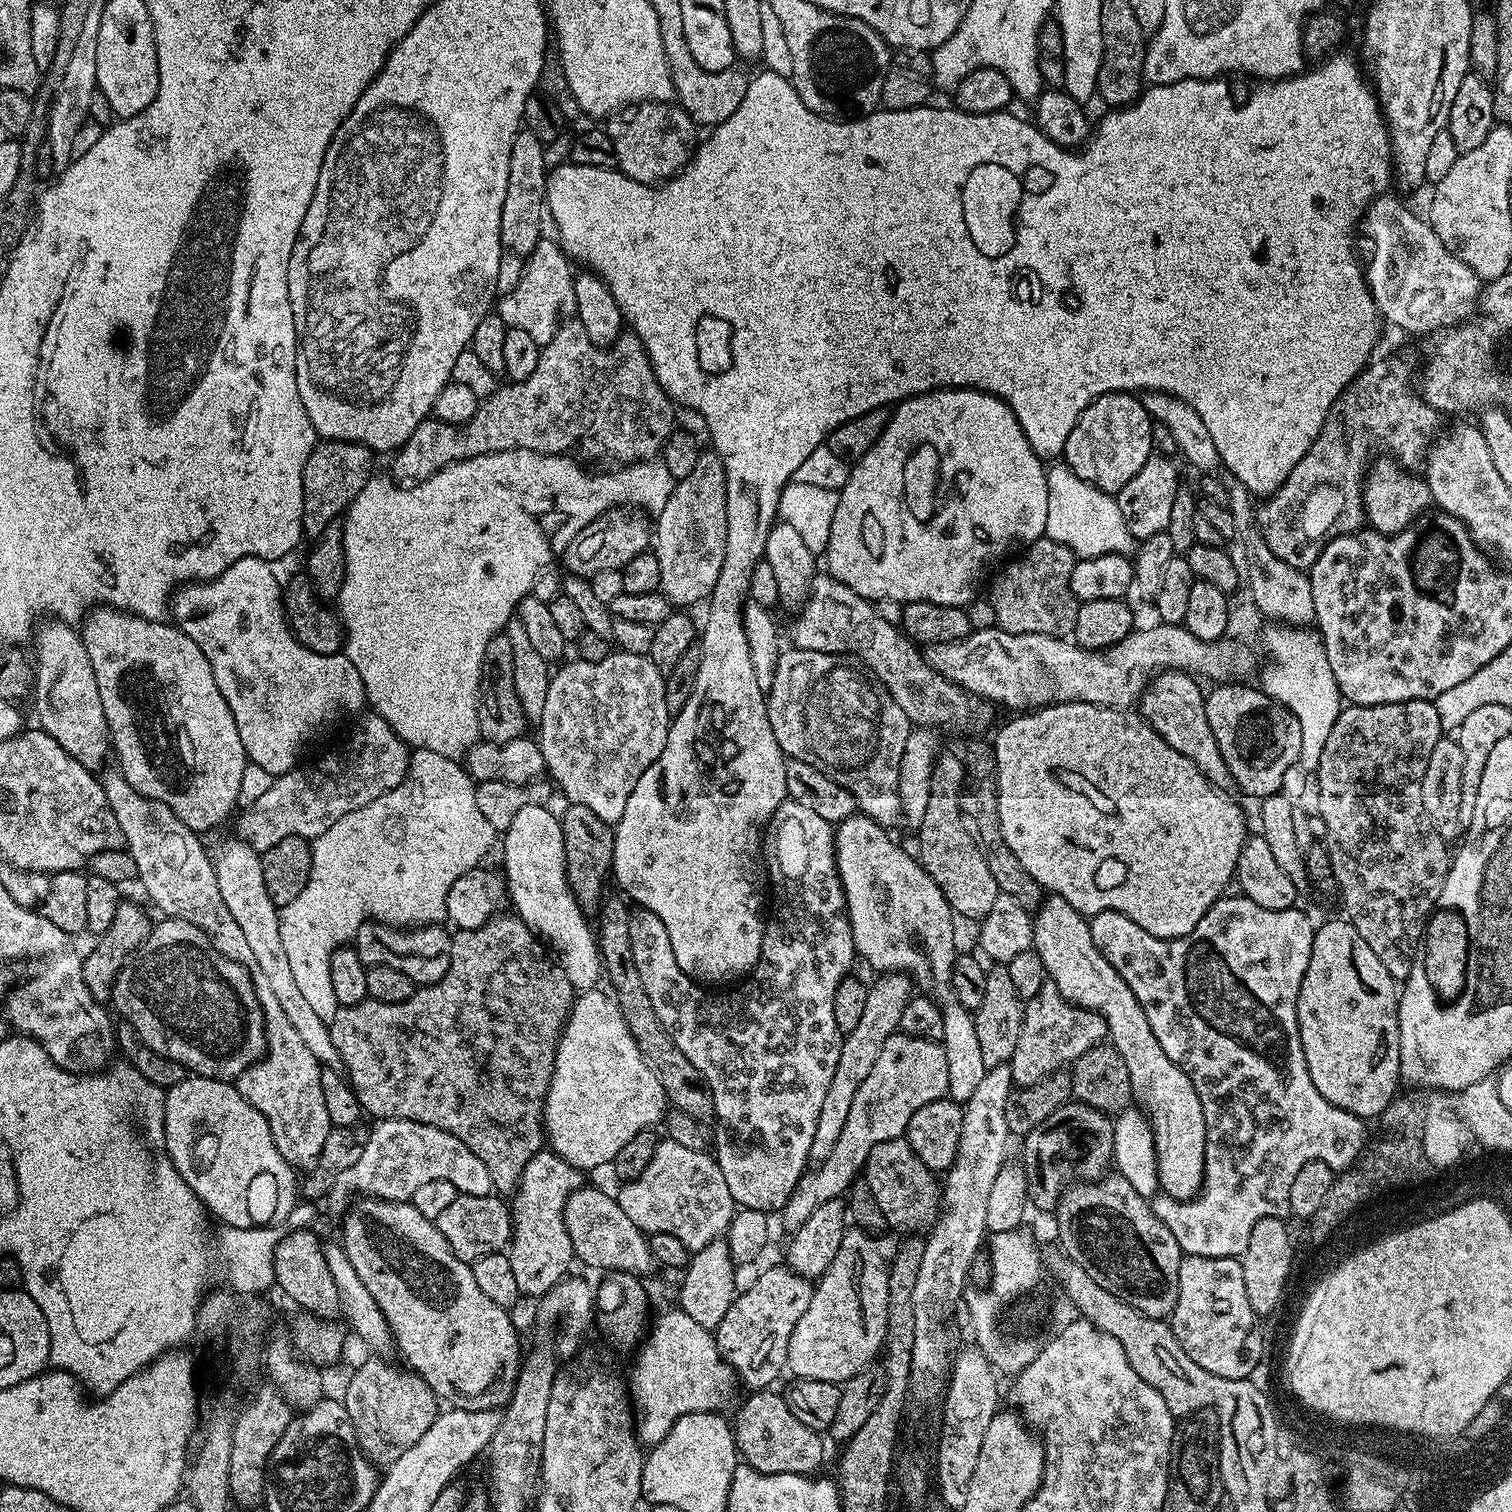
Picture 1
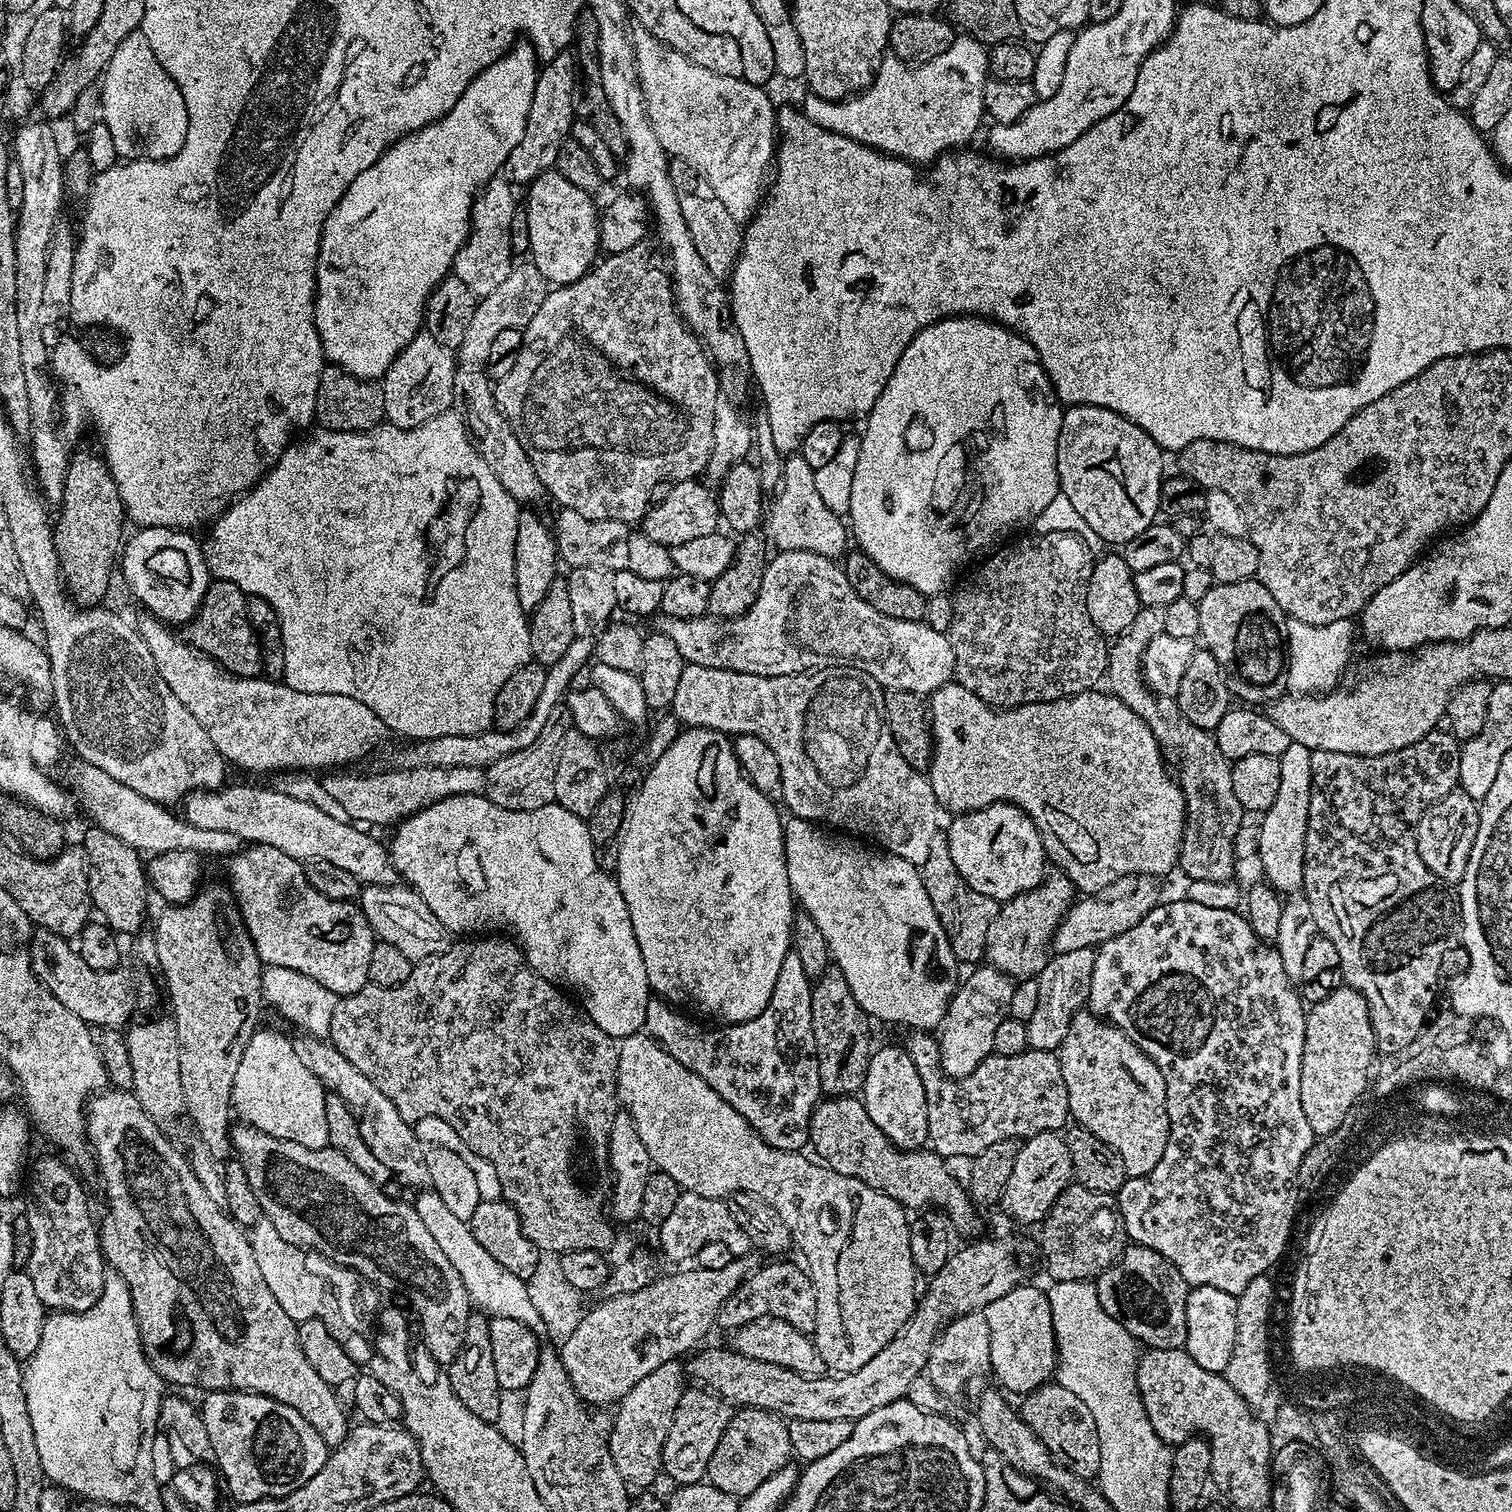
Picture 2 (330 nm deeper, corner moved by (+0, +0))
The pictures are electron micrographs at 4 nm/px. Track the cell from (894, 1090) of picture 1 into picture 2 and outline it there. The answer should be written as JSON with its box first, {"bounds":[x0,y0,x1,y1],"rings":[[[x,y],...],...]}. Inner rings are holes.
{"bounds":[938,966,1014,1078],"rings":[[[976,966],[969,972],[972,973],[965,980],[963,977],[962,983],[957,987],[955,994],[952,995],[952,1000],[948,1004],[948,1012],[944,1016],[944,1023],[938,1032],[938,1051],[940,1053],[938,1067],[949,1078],[968,1076],[987,1056],[993,1055],[994,1034],[1006,1018],[1008,1003],[1014,987],[1011,976],[1003,975],[991,966]]]}

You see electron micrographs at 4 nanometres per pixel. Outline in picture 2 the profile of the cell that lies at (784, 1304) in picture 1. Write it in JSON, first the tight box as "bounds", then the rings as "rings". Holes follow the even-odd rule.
{"bounds":[660,1386,733,1486],"rings":[[[692,1386],[670,1416],[668,1436],[664,1439],[663,1450],[660,1451],[663,1475],[668,1475],[676,1486],[701,1483],[705,1479],[708,1462],[718,1446],[720,1435],[733,1415],[733,1409],[717,1399],[711,1391]]]}

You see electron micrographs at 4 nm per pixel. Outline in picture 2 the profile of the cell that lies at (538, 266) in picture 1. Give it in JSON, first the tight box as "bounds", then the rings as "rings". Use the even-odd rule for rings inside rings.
{"bounds":[452,178,516,298],"rings":[[[493,178],[484,185],[472,203],[468,239],[460,247],[452,263],[455,279],[467,284],[478,298],[490,295],[514,267],[511,231],[514,227],[512,215],[516,212],[516,196],[512,192],[515,192],[513,185],[503,178]]]}

